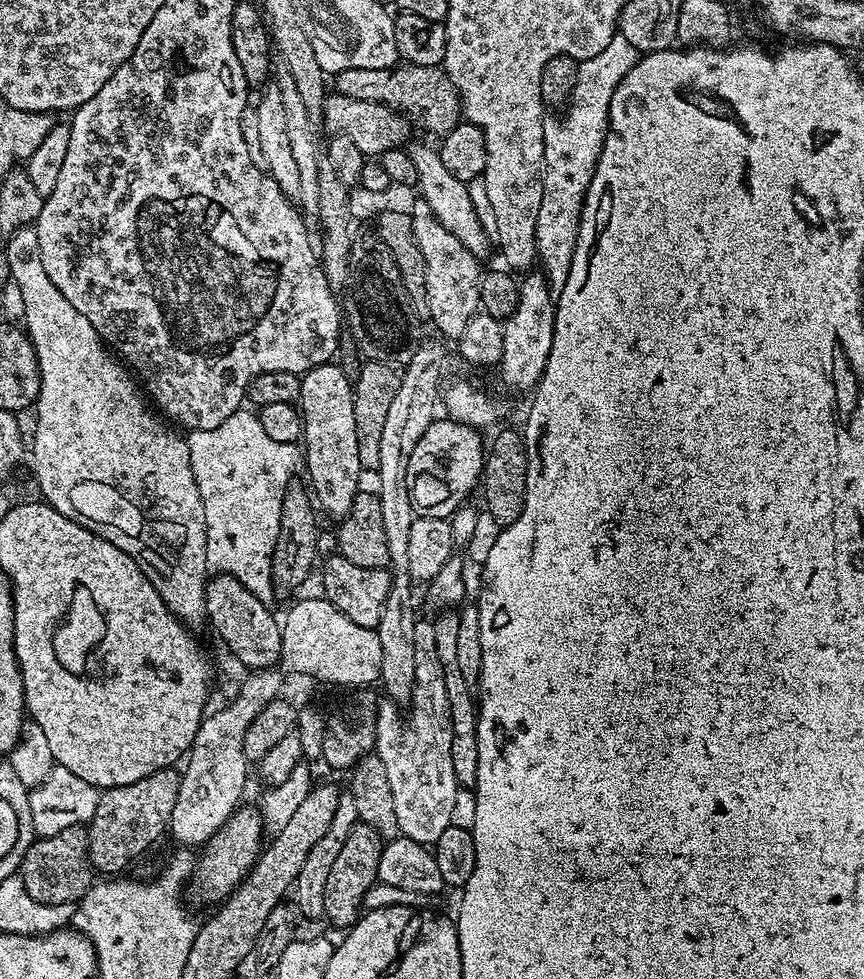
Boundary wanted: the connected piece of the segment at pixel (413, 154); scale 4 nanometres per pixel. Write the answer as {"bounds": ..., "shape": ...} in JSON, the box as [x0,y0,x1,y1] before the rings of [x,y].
{"bounds":[407,144,490,258],"shape":[[[416,144],[413,148],[407,149],[408,156],[413,160],[414,166],[417,168],[417,178],[419,180],[418,190],[420,190],[423,203],[430,206],[432,213],[438,218],[438,222],[442,222],[442,226],[446,226],[446,230],[450,230],[458,238],[458,242],[462,242],[462,246],[466,246],[466,250],[470,250],[478,258],[484,258],[488,252],[488,240],[490,244],[490,236],[484,233],[484,228],[480,225],[480,216],[476,213],[476,204],[472,201],[472,196],[468,193],[469,185],[460,181],[454,173],[442,164],[442,158],[439,151],[435,147],[427,148],[424,144]]]}

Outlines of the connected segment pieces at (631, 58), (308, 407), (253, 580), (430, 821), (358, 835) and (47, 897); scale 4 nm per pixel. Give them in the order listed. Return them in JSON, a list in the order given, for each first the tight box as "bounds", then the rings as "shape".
[{"bounds":[536,34,637,285],"shape":[[[617,34],[606,50],[594,58],[579,61],[578,78],[574,82],[570,107],[567,109],[568,117],[561,124],[548,122],[544,125],[544,201],[536,219],[536,238],[542,242],[538,256],[541,261],[544,259],[542,268],[549,285],[562,285],[568,277],[572,245],[580,230],[584,196],[594,178],[594,170],[609,131],[610,100],[614,98],[614,90],[618,90],[618,82],[630,74],[637,59],[636,48],[624,36]]]},{"bounds":[298,362,362,518],"shape":[[[329,362],[327,364],[319,364],[317,368],[311,368],[309,372],[303,373],[300,376],[300,398],[298,401],[298,407],[300,414],[304,422],[304,435],[302,437],[302,448],[308,451],[308,478],[312,482],[310,485],[311,495],[314,497],[315,503],[321,508],[324,507],[330,515],[336,516],[335,518],[343,518],[348,515],[350,506],[354,502],[357,492],[361,491],[362,484],[360,484],[360,475],[362,475],[362,469],[358,462],[358,430],[354,430],[354,384],[342,369],[336,365],[336,362]]]},{"bounds":[186,410,296,601],"shape":[[[237,410],[222,422],[222,426],[214,426],[214,430],[192,430],[187,433],[186,439],[190,450],[190,462],[194,470],[196,484],[200,487],[200,496],[204,500],[204,521],[208,527],[208,567],[220,574],[227,574],[240,580],[242,583],[257,595],[262,601],[271,601],[272,596],[272,551],[276,548],[276,539],[282,536],[281,520],[283,518],[283,500],[285,493],[290,487],[292,471],[296,468],[296,444],[286,442],[274,442],[266,430],[262,430],[262,422],[255,411],[244,412]]]},{"bounds":[374,694,460,846],"shape":[[[448,694],[444,695],[444,700],[412,700],[410,711],[412,711],[412,714],[409,715],[408,720],[414,725],[414,730],[416,730],[416,740],[418,740],[418,742],[400,742],[400,740],[396,740],[398,744],[396,744],[396,742],[392,744],[392,740],[390,740],[390,710],[383,710],[381,706],[377,707],[377,713],[381,714],[382,720],[376,720],[376,746],[374,749],[374,754],[381,758],[382,762],[385,763],[386,775],[389,776],[390,790],[393,791],[394,795],[395,814],[397,815],[401,835],[410,838],[412,841],[416,841],[418,844],[432,846],[435,845],[438,838],[442,836],[442,830],[451,825],[450,817],[452,815],[452,809],[454,805],[459,804],[460,802],[460,782],[458,782],[455,764],[456,755],[452,752],[452,742],[456,738],[455,726],[453,725],[450,716]]]},{"bounds":[324,823,385,930],"shape":[[[357,823],[348,832],[342,851],[334,860],[334,866],[330,870],[330,878],[326,880],[324,916],[331,927],[333,924],[334,927],[340,928],[339,930],[347,930],[360,921],[364,899],[373,891],[372,884],[377,883],[378,864],[382,858],[384,846],[385,841],[371,824]]]},{"bounds":[18,824,94,905],"shape":[[[75,824],[53,836],[33,839],[20,864],[18,875],[26,886],[26,894],[43,904],[75,905],[83,900],[94,883],[94,869],[88,853],[87,827]]]}]

